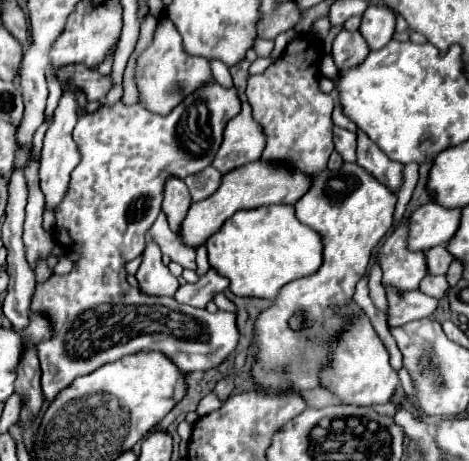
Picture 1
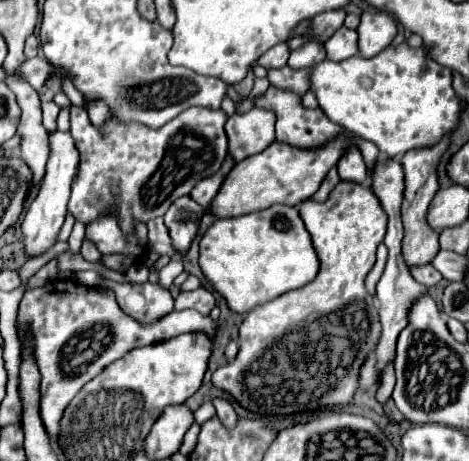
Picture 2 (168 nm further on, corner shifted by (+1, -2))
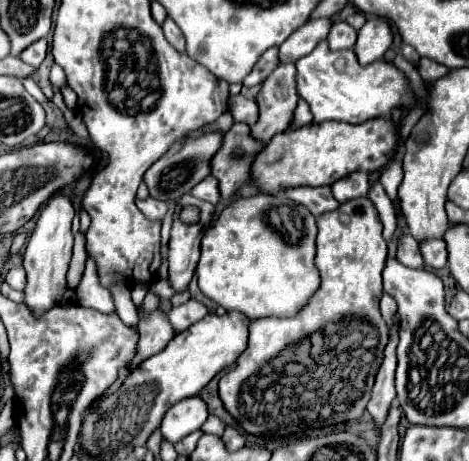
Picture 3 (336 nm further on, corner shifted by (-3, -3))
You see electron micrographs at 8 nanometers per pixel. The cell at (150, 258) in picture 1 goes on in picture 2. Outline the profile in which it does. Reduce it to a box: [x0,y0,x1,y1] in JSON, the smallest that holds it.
[76,270,173,324]

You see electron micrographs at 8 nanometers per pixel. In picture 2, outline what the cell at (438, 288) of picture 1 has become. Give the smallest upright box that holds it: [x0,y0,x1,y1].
[411,264,443,286]

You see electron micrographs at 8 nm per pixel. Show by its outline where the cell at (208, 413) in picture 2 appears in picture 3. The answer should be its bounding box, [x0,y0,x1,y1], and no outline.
[201,415,225,435]

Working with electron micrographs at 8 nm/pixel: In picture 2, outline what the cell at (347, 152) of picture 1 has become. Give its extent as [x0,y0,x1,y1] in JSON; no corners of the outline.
[337,148,367,184]

